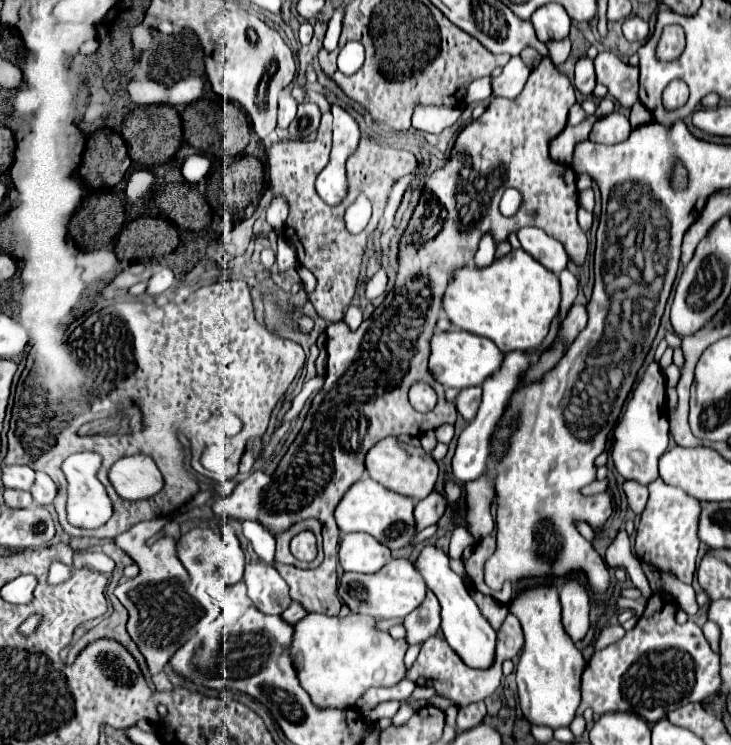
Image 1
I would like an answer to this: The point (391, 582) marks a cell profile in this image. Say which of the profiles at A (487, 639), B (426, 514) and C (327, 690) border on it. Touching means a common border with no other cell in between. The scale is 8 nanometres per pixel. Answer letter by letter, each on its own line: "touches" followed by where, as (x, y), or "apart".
A: touches (420, 573)
B: apart
C: touches (364, 614)

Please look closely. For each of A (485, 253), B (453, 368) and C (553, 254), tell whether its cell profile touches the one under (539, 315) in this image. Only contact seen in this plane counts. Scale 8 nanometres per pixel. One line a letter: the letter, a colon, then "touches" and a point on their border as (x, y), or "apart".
A: touches (484, 267)
B: touches (482, 335)
C: touches (539, 261)

